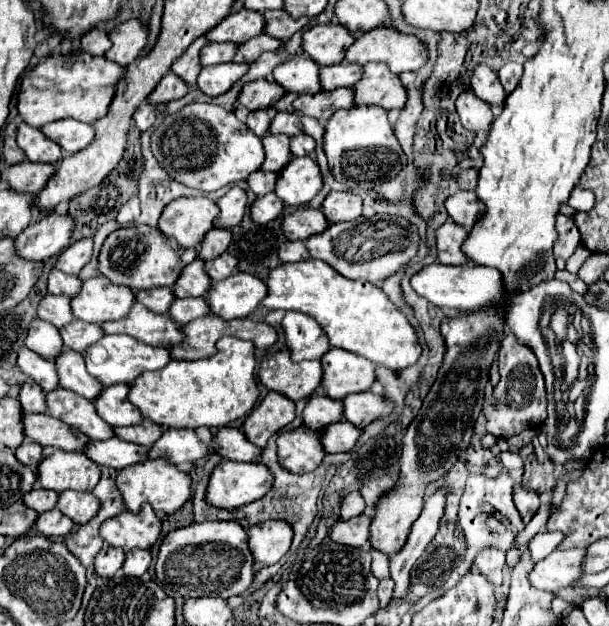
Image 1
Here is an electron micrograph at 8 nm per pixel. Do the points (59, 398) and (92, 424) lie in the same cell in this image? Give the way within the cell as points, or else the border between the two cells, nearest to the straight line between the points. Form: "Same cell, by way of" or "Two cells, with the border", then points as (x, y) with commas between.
Same cell, by way of (83, 404)

